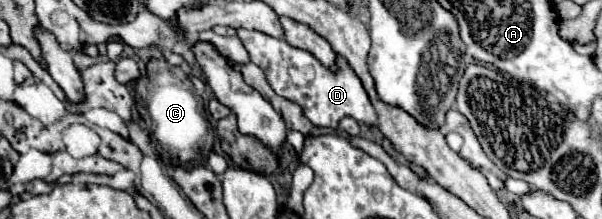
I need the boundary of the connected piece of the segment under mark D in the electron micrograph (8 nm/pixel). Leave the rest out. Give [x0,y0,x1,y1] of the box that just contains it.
[238,30,376,128]

